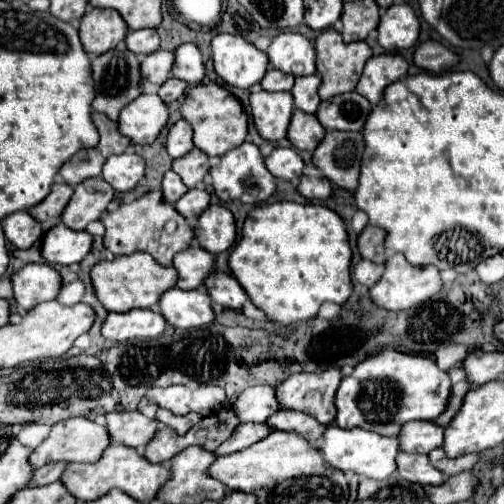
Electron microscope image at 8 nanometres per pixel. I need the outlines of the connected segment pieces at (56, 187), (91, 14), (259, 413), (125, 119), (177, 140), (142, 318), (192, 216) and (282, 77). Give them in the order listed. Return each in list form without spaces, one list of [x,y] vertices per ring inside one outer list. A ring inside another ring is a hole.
[[[57,181],[57,183],[53,183],[53,189],[45,197],[45,201],[41,201],[33,209],[29,209],[29,215],[33,215],[41,223],[47,223],[51,219],[59,219],[61,213],[63,213],[63,209],[67,207],[71,195],[73,195],[73,187]]]
[[[95,7],[81,17],[79,37],[89,55],[101,55],[109,49],[115,49],[125,39],[127,31],[129,27],[117,11]]]
[[[257,385],[245,389],[245,393],[239,395],[233,409],[237,411],[241,423],[265,423],[273,413],[281,409],[275,389],[269,385]]]
[[[143,93],[141,97],[137,97],[135,101],[131,101],[119,115],[119,131],[131,139],[131,143],[153,143],[157,139],[157,135],[161,133],[161,129],[165,127],[169,119],[169,113],[167,113],[167,107],[165,103],[161,101],[159,95],[149,95],[149,93]]]
[[[179,119],[175,125],[171,125],[169,133],[167,133],[165,147],[167,147],[167,153],[173,159],[189,153],[193,149],[193,129],[191,129],[191,125],[183,119]]]
[[[131,309],[127,313],[109,313],[101,325],[103,337],[111,341],[153,339],[163,333],[165,319],[153,309]]]
[[[189,189],[177,203],[175,209],[193,223],[209,207],[209,193],[205,189]]]
[[[269,69],[265,73],[265,77],[261,79],[261,87],[265,91],[289,91],[293,87],[293,79],[295,79],[293,75],[287,75],[287,73]]]

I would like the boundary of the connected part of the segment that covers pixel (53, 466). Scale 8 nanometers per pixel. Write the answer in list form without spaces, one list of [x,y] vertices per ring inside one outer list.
[[[57,461],[57,463],[49,463],[49,465],[39,467],[33,475],[31,485],[49,485],[53,481],[59,481],[63,477],[63,471],[67,465],[69,465],[67,461]]]

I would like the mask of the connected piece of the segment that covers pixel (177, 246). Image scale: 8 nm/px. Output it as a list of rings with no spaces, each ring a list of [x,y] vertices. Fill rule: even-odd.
[[[149,191],[143,197],[135,199],[133,203],[123,203],[117,209],[105,213],[101,217],[101,221],[107,229],[103,243],[113,255],[131,255],[135,251],[145,251],[153,259],[157,259],[157,263],[161,263],[165,267],[171,265],[173,255],[183,251],[189,245],[189,241],[193,239],[191,227],[173,209],[173,205],[169,205],[163,199],[161,191]]]

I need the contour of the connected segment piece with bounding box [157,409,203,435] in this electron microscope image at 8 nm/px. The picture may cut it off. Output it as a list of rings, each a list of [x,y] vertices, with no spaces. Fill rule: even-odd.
[[[157,409],[157,421],[161,421],[163,425],[175,429],[179,435],[187,433],[193,425],[197,425],[197,421],[201,421],[203,417],[199,413],[187,413],[187,415],[175,415],[169,413],[169,409]]]

